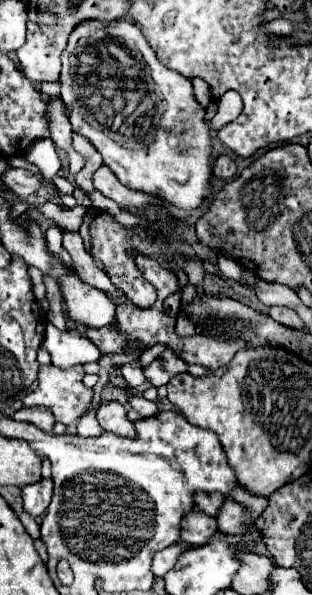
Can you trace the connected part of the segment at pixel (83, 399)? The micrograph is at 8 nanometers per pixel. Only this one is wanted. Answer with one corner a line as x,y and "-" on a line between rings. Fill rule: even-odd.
40,367
38,387
24,397
24,405
46,407
52,411
56,421
70,425
84,413
92,399
92,389
82,383
82,377
82,367

